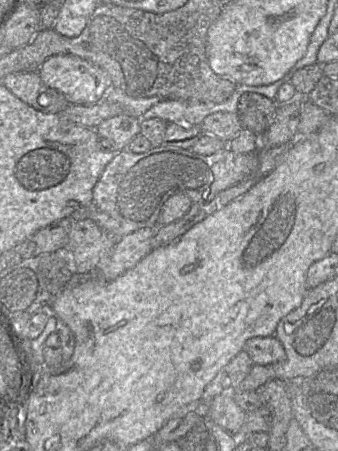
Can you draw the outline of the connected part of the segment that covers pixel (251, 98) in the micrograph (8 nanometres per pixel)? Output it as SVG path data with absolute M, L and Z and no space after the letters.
M246 92L240 97L237 114L243 128L261 137L271 125L277 108L276 100L257 92Z

